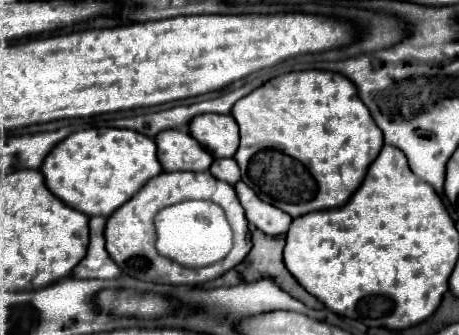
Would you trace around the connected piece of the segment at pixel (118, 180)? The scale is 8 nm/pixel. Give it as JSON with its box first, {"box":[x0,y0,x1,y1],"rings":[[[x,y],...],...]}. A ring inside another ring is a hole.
{"box":[41,128,161,216],"rings":[[[89,128],[81,132],[73,132],[65,140],[61,140],[43,160],[41,174],[45,176],[47,188],[59,196],[67,206],[87,214],[87,216],[109,216],[115,208],[123,206],[149,178],[161,172],[161,164],[157,162],[155,142],[139,132],[121,130],[121,128]]]}

